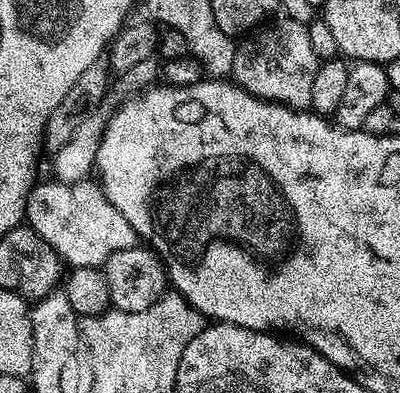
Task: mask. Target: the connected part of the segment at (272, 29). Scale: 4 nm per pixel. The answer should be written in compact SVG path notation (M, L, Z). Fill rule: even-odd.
M286 16L269 21L237 45L232 71L233 83L256 98L279 102L292 109L307 109L312 102L314 78L320 59L310 43L308 26Z

